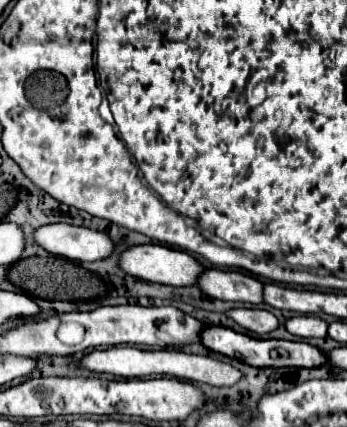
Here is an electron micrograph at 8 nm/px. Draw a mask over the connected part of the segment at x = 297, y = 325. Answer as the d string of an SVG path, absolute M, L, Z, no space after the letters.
M293 316L285 322L287 330L299 338L325 338L327 322L317 316Z

